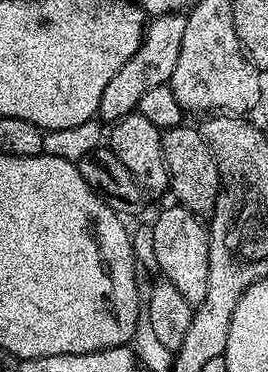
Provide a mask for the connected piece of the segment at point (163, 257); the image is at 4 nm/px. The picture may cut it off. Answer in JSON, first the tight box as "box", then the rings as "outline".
{"box":[153,204,209,308],"outline":[[[172,204],[153,222],[153,258],[162,270],[164,281],[175,284],[179,288],[183,300],[187,300],[194,308],[207,296],[207,272],[209,271],[209,230],[198,215],[191,213],[187,207]]]}

